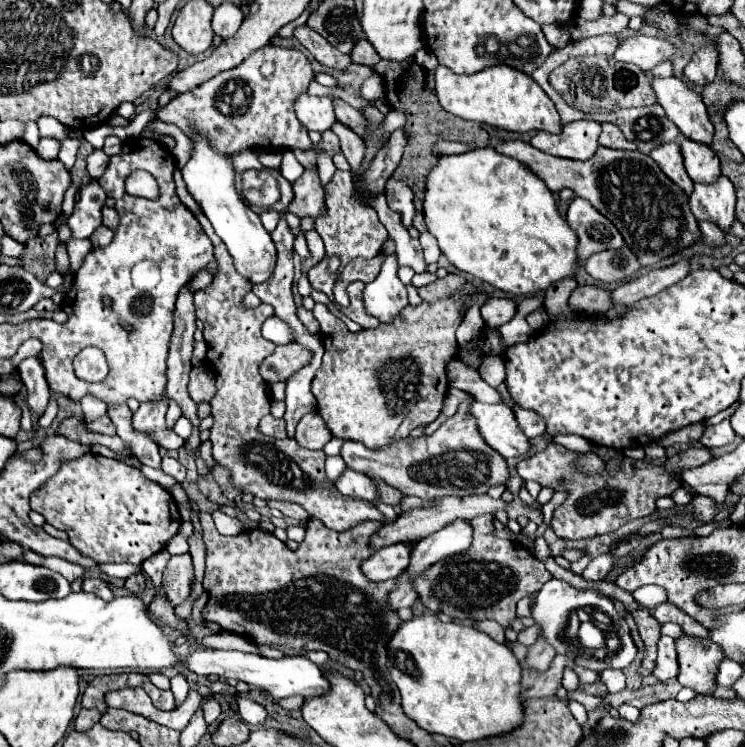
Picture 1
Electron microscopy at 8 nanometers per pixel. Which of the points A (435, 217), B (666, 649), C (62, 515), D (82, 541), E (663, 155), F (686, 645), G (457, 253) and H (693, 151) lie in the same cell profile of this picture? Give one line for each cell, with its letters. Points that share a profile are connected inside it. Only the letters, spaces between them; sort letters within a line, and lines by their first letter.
A G
B
C D
E
F
H

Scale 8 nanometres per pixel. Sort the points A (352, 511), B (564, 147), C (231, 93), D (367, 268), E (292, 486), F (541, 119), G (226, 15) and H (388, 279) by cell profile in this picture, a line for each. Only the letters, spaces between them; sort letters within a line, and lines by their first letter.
A E
B
C
D
F
G
H

